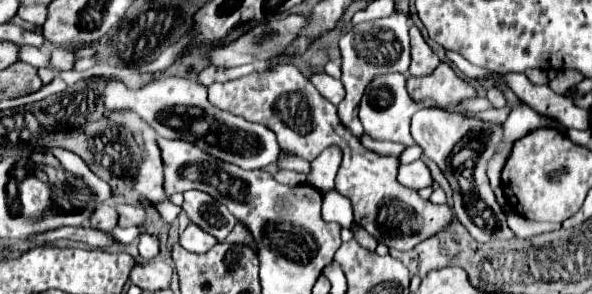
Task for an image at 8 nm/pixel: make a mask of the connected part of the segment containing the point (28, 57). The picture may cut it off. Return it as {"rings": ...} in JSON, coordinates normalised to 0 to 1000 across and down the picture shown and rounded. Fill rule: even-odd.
{"rings":[[[35,156],[32,170],[35,170],[35,197],[32,197],[32,204],[35,204],[35,211],[46,211],[46,218],[52,218],[52,224],[59,224],[59,231],[76,224],[79,204],[83,204],[79,184],[73,184],[69,170],[52,163],[52,156]]]}

